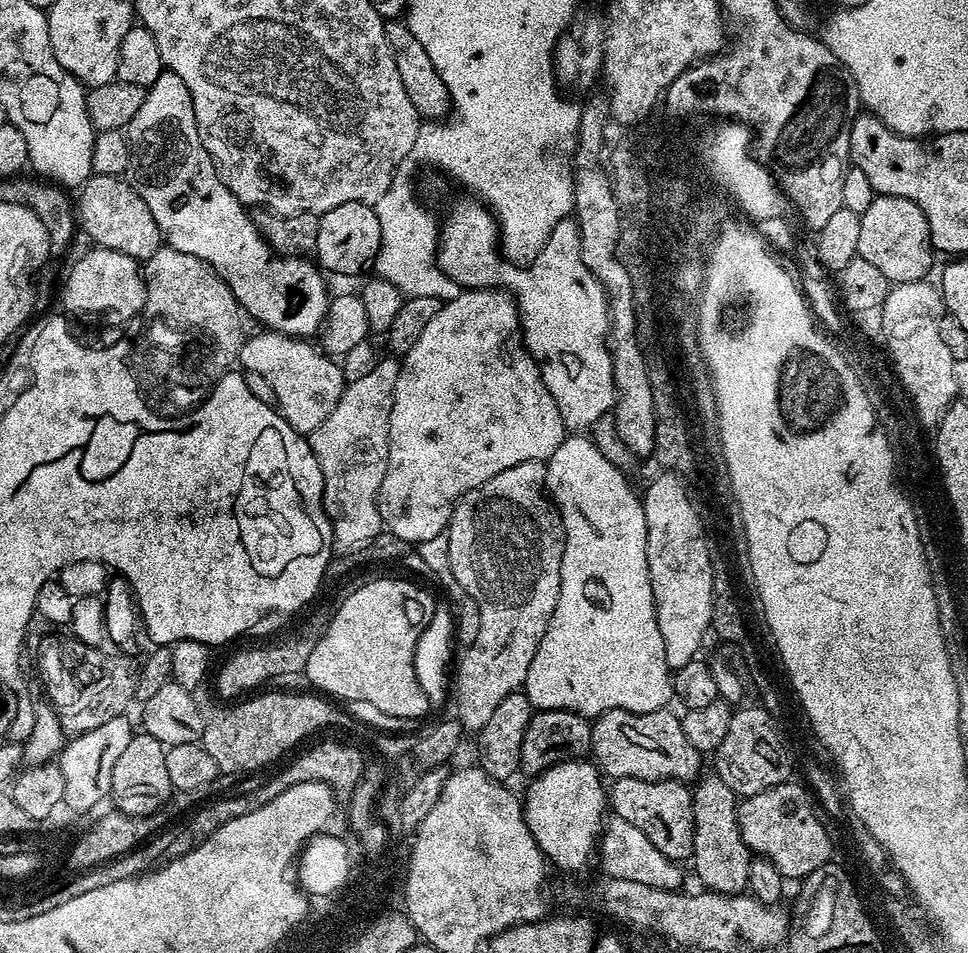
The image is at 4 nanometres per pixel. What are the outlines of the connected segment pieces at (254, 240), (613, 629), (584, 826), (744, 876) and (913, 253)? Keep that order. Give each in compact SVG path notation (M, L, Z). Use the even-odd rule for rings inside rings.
M165 70L146 89L142 106L138 106L138 114L134 114L129 122L126 135L130 150L130 183L142 202L150 206L150 214L154 214L154 222L158 222L163 243L182 254L203 260L226 282L241 309L247 315L249 312L260 326L281 332L284 336L315 337L328 314L330 303L330 291L324 285L325 273L311 259L308 261L308 258L299 255L274 258L272 248L264 239L257 221L248 217L249 209L220 181L216 163L210 158L206 146L202 146L202 138L198 134L190 90L186 90L186 82L182 82L178 74Z
M565 435L546 462L546 491L560 510L564 523L564 553L560 567L558 606L546 626L546 634L534 650L534 662L522 689L533 709L567 710L595 718L615 708L627 712L653 712L673 699L672 672L666 662L662 630L658 630L656 603L648 573L648 531L639 495L632 493L629 477L615 468L587 435Z
M584 758L564 760L562 763L548 768L545 772L539 772L527 782L529 783L528 789L525 790L524 796L522 792L522 807L524 809L524 821L534 838L534 842L538 842L540 851L551 863L553 860L562 871L568 872L564 874L576 874L572 872L582 871L591 860L593 863L596 841L600 837L606 818L606 784L603 784L605 781L602 779L599 767Z
M715 774L701 775L695 781L692 793L692 813L694 814L694 846L690 857L690 865L696 871L703 887L709 892L738 896L748 892L750 882L750 866L754 859L742 842L742 834L738 830L736 805L738 797L722 778Z
M877 195L870 202L865 212L860 213L862 231L858 233L858 250L856 255L866 258L886 274L893 285L923 281L932 268L934 249L930 230L926 222L926 214L910 198Z

